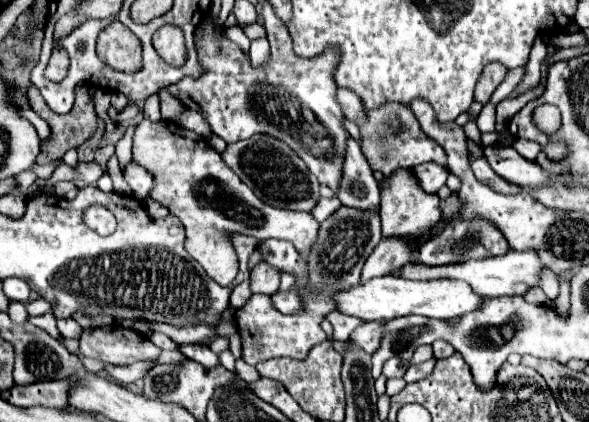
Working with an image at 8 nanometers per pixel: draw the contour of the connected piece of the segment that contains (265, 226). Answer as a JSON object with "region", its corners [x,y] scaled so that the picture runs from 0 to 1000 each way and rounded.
{"region":[[[241,284],[228,318],[224,374],[261,417],[255,469],[285,493],[316,540],[316,592],[340,621],[353,654],[387,678],[406,645],[406,621],[387,555],[407,550],[431,564],[489,569],[509,602],[526,597],[540,564],[543,526],[526,502],[475,498],[448,483],[421,436],[414,436],[377,379],[377,370],[350,336],[350,327],[285,284]]]}

